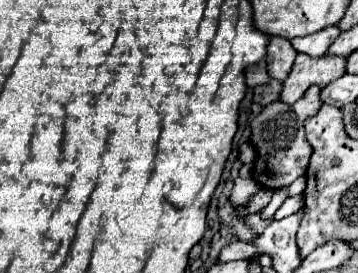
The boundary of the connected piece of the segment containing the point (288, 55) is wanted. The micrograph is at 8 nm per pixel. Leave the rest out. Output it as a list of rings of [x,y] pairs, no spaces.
[[[272,37],[266,47],[266,63],[268,63],[268,75],[272,79],[284,81],[288,77],[288,71],[292,69],[296,51],[292,49],[288,39]]]

